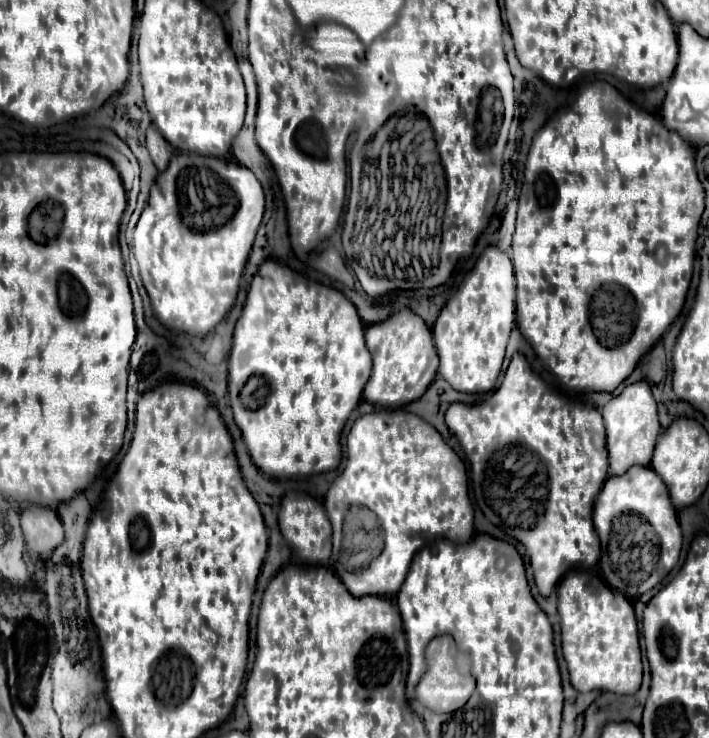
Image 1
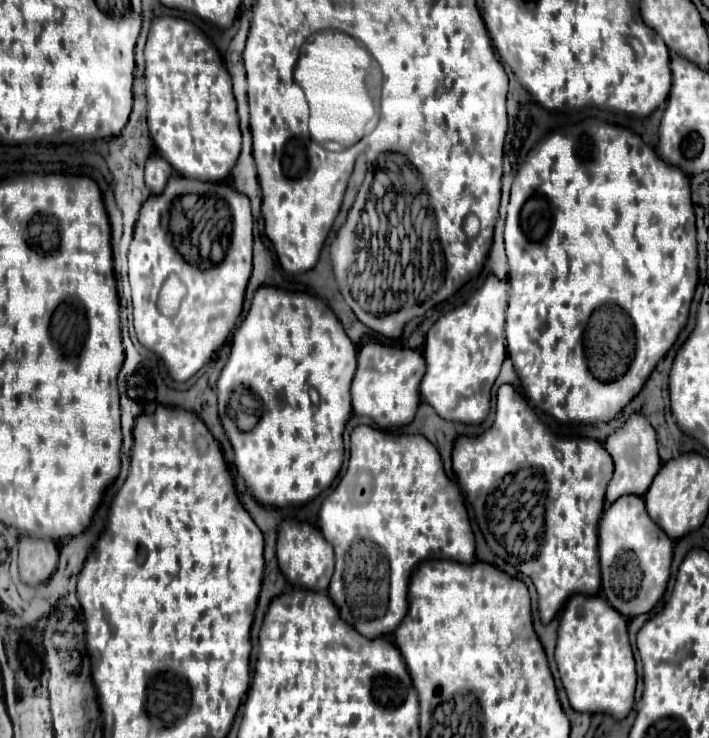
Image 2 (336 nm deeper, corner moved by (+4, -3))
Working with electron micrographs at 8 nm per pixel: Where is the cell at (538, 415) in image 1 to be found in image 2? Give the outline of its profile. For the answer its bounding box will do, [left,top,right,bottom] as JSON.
[453,384,613,624]

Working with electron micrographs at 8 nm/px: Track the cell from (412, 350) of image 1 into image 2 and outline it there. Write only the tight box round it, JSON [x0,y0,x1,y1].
[351,342,425,430]

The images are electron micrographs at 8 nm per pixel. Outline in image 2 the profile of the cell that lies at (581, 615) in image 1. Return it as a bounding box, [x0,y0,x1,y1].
[555,594,637,720]

